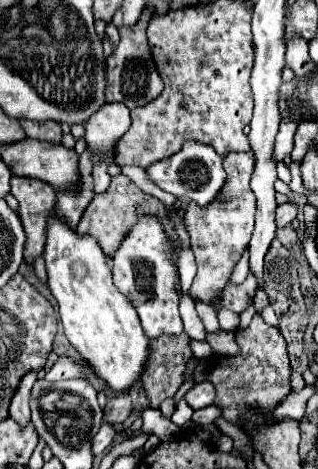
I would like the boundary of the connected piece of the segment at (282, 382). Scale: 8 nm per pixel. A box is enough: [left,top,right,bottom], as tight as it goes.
[207,315,291,423]

